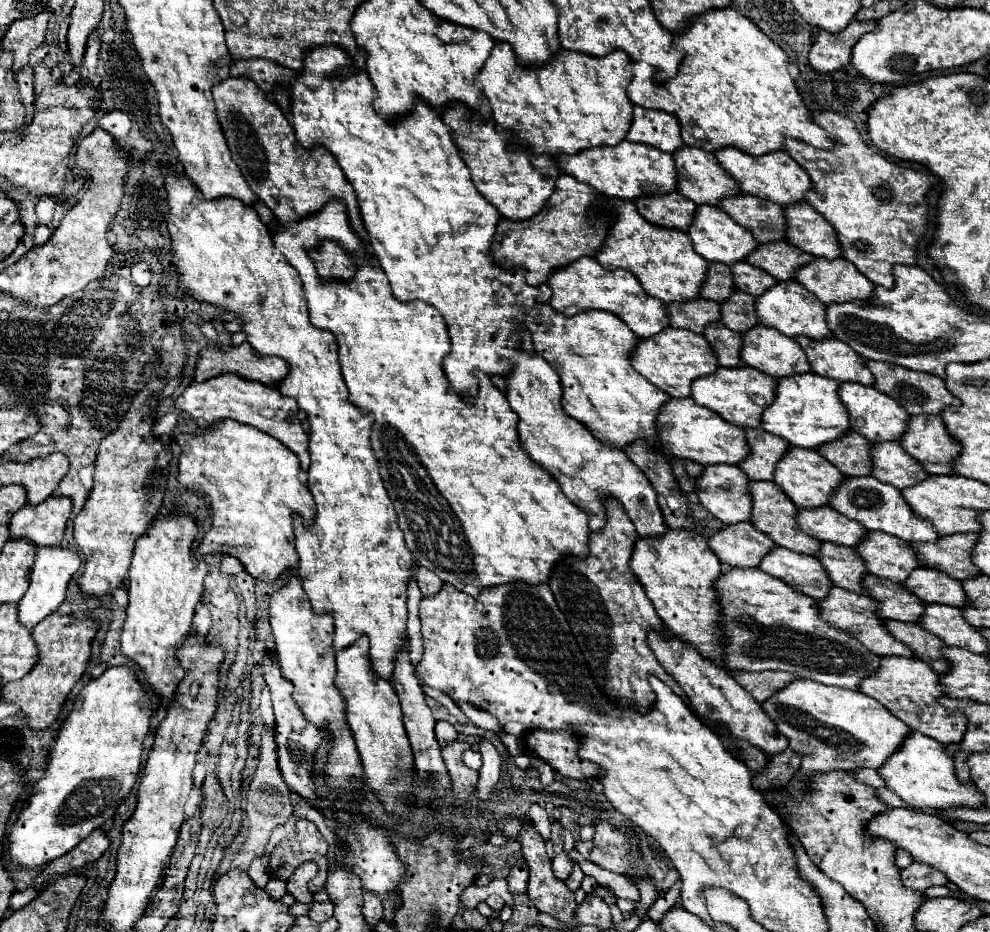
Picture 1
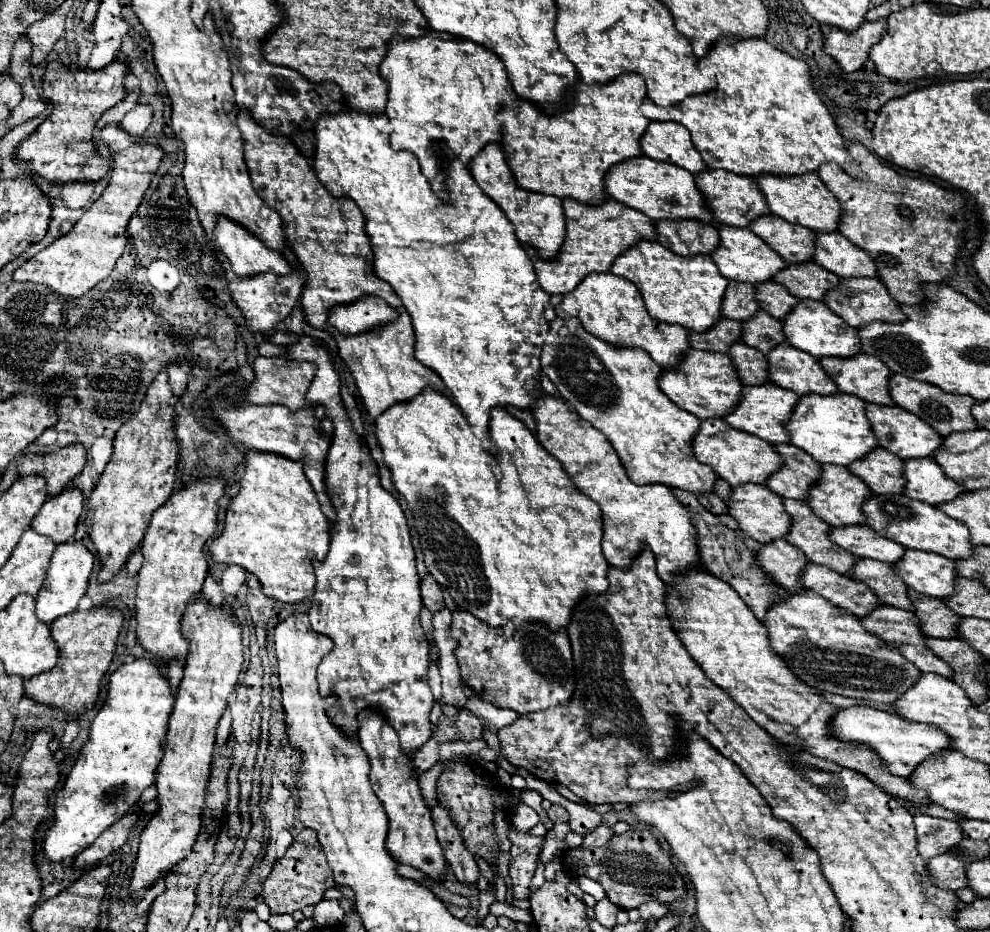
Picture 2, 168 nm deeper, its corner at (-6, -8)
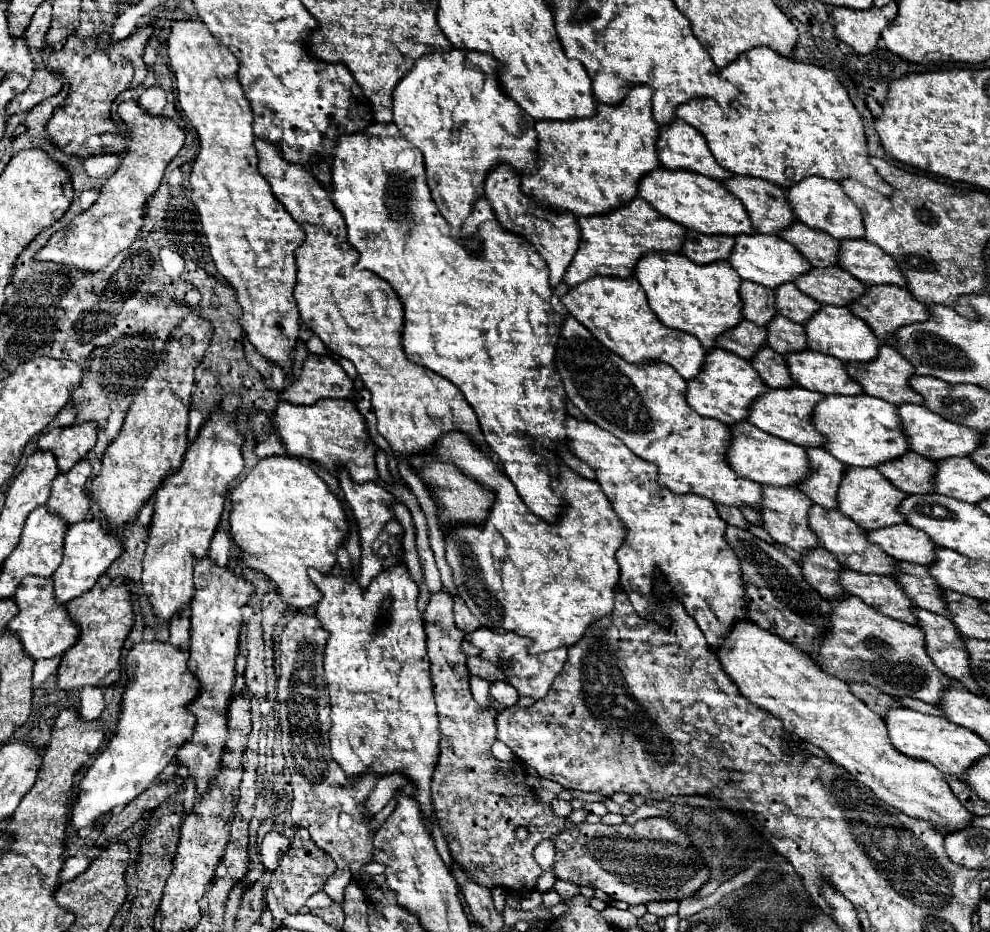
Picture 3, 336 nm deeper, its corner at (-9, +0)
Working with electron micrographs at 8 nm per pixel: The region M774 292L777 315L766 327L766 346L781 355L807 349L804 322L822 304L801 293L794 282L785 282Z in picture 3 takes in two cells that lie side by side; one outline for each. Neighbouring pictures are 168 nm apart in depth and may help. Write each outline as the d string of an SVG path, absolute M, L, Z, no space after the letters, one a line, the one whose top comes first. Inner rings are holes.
M794 282L783 283L774 288L774 292L777 313L801 325L804 325L804 322L822 305L801 293Z
M777 313L766 329L766 346L775 353L785 355L808 348L804 325L792 322L781 314Z

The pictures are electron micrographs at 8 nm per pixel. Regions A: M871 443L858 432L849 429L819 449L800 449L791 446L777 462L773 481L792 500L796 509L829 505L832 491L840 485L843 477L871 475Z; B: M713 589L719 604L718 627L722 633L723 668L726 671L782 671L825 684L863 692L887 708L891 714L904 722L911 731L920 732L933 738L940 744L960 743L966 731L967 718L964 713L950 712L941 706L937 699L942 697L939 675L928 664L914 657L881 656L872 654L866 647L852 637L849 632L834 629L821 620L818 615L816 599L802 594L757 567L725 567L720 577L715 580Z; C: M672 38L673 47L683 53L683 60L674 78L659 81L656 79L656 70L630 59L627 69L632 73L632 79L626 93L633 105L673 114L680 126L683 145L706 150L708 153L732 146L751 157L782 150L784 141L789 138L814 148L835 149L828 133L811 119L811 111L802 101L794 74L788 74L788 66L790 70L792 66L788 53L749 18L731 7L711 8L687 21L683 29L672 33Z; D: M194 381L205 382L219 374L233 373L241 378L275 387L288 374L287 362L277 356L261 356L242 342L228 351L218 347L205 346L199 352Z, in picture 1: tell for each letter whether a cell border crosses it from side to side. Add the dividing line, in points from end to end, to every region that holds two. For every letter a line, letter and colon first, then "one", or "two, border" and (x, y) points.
A: two, border (817, 449), (830, 462), (843, 476)
B: two, border (879, 657), (877, 666), (859, 682), (857, 689)
C: one
D: one

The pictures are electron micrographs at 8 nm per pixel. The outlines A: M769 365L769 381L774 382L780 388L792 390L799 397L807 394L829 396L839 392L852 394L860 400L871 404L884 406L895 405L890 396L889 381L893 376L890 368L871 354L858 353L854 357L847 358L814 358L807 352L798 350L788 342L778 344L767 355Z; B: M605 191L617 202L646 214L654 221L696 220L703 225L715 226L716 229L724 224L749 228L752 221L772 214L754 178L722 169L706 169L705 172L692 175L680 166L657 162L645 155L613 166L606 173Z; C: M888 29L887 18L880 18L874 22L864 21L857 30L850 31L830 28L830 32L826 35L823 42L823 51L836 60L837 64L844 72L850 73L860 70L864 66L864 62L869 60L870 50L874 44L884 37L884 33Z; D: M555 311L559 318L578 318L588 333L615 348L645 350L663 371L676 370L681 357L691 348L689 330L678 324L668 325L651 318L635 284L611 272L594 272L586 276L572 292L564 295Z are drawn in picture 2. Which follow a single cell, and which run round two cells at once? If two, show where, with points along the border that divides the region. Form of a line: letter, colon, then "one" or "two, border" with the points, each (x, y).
A: two, border (820, 359), (821, 367), (839, 390)
B: two, border (695, 175), (695, 185), (701, 192), (711, 214), (721, 224)
C: one
D: one

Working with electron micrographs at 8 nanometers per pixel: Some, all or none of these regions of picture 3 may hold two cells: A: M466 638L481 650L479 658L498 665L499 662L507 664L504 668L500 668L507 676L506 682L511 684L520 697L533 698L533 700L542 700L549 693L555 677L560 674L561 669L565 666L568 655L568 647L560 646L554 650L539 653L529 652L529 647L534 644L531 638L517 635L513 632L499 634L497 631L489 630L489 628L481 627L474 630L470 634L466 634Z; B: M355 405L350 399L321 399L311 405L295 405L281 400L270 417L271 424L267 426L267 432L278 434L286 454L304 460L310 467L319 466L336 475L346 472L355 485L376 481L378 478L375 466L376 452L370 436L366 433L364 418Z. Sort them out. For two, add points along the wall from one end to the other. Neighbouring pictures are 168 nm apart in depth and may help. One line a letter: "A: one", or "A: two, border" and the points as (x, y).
A: one
B: one

